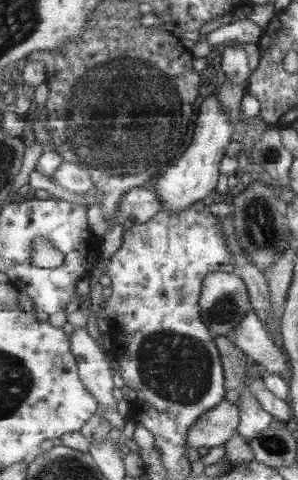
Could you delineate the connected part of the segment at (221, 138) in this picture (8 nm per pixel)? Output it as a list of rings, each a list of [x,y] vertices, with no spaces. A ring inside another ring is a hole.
[[[218,94],[202,100],[198,105],[196,134],[192,144],[174,166],[157,178],[154,185],[156,194],[169,208],[169,212],[172,214],[182,212],[216,190],[222,174],[221,162],[224,152],[228,144],[236,139],[232,119],[229,119],[224,112],[224,103],[220,103]]]

